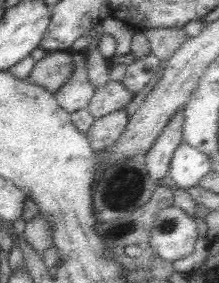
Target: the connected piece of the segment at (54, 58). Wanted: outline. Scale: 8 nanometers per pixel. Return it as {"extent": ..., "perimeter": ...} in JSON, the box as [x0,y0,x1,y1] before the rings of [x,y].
{"extent":[28,51,71,94],"perimeter":[[[47,51],[42,59],[34,63],[28,79],[53,94],[63,85],[71,72],[68,51]]]}

